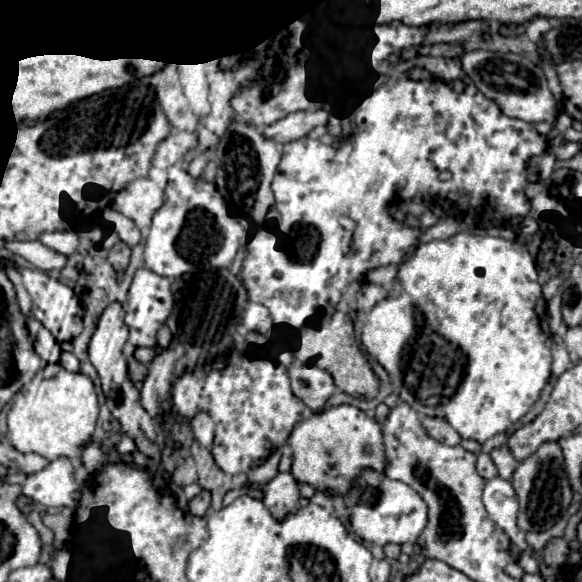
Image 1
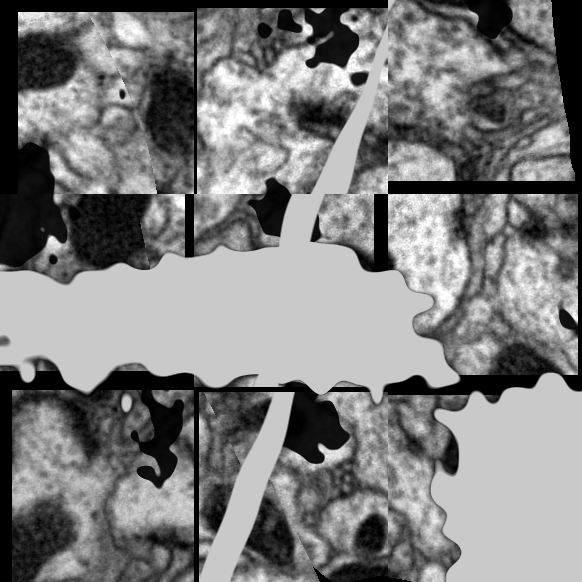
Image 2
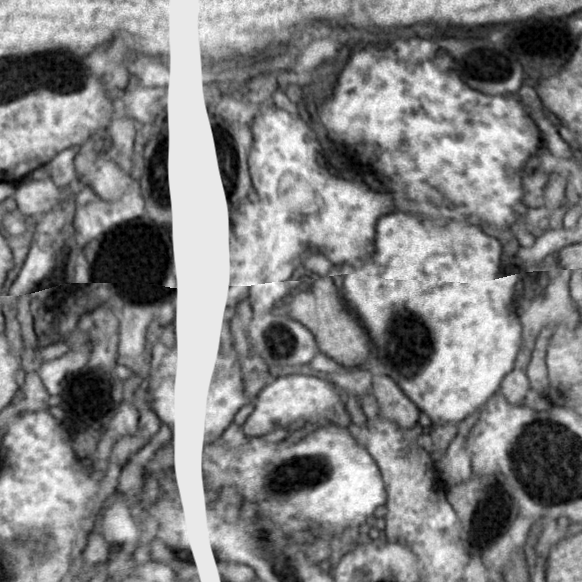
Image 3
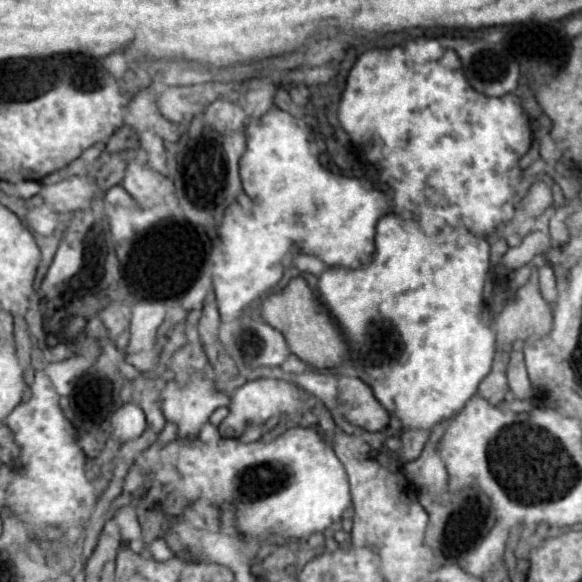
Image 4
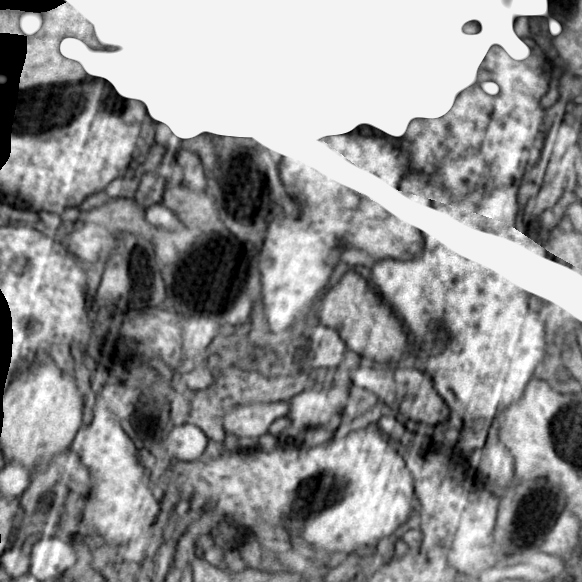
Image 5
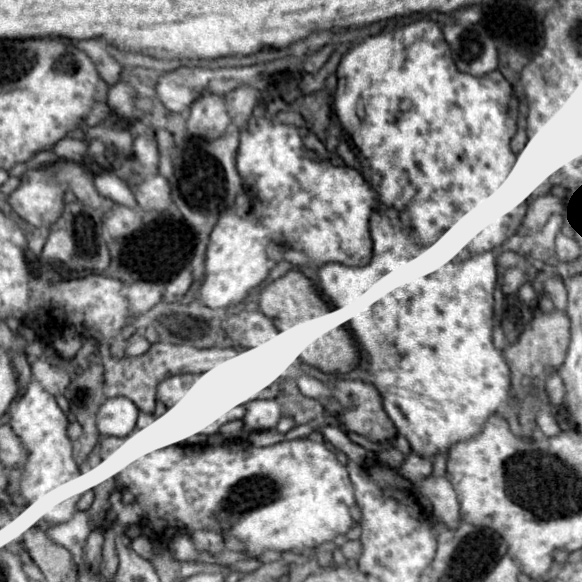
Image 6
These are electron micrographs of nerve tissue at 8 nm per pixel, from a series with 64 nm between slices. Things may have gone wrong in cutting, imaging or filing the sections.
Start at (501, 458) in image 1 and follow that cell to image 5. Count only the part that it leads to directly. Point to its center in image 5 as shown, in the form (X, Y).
(493, 460)

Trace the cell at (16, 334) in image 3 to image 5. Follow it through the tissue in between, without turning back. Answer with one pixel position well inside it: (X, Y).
(82, 379)

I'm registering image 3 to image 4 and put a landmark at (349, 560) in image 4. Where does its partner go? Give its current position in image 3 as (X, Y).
(383, 557)

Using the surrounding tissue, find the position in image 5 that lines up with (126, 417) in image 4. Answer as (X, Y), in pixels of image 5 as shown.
(186, 435)

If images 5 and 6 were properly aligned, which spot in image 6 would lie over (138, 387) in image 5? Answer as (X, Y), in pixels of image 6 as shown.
(75, 358)

